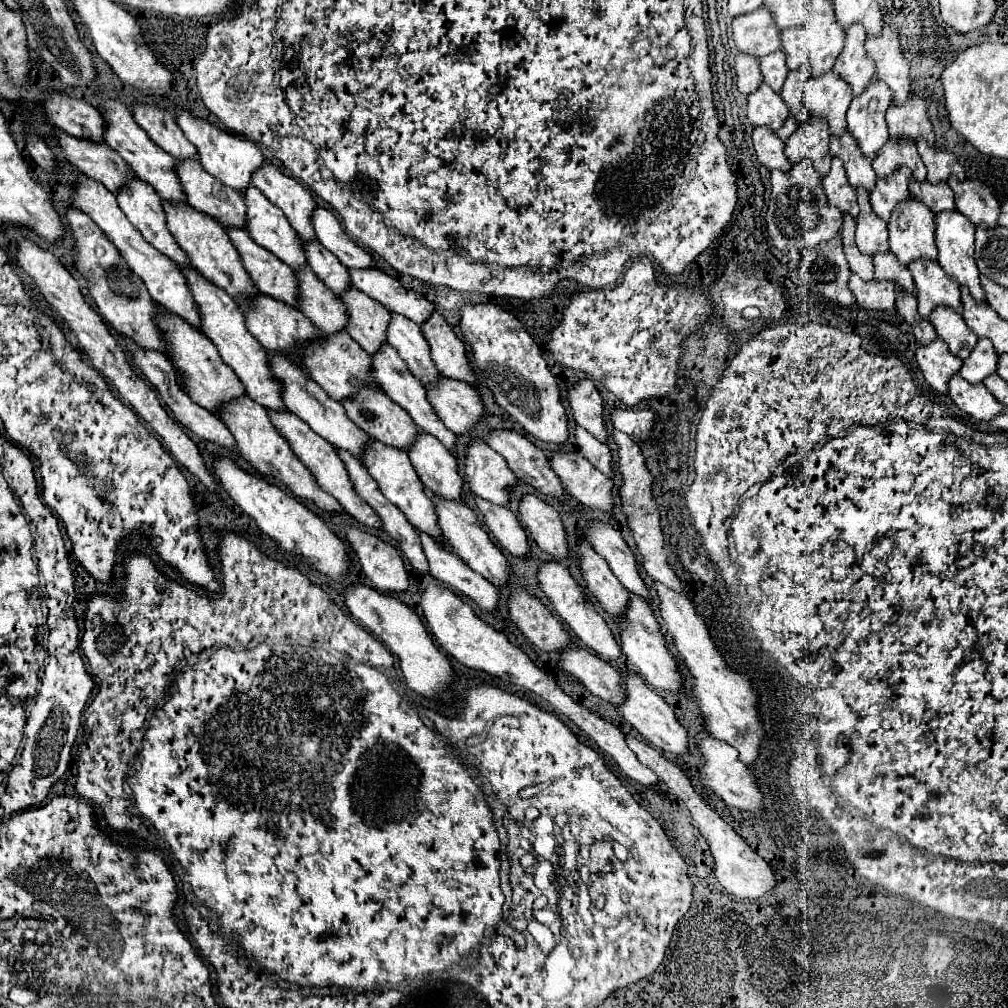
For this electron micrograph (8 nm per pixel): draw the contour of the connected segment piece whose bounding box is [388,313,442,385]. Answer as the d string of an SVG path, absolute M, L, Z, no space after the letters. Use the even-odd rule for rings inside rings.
M392 313L392 321L388 327L388 343L400 353L400 357L408 363L412 375L424 385L436 385L442 379L430 359L430 347L420 327L404 315Z

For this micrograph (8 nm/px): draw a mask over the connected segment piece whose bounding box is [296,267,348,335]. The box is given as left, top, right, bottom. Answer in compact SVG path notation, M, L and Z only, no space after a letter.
M310 267L296 271L300 281L300 311L324 333L336 335L344 331L344 323L348 323L348 313L344 311L344 303L314 275Z

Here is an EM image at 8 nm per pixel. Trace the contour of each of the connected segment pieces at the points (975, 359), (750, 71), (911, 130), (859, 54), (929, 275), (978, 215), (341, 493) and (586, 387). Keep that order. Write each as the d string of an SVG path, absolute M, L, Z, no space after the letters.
M978 337L974 351L970 351L968 359L964 359L960 367L960 377L964 377L970 383L982 383L984 377L996 373L996 357L998 355L992 347L992 341Z
M738 53L738 57L736 57L736 73L738 73L738 89L744 95L750 95L762 83L760 59L756 59L752 55Z
M908 95L908 99L902 105L896 105L896 101L890 103L886 111L886 123L892 137L908 137L918 139L920 135L928 139L928 143L934 143L934 131L928 119L928 107L926 99L918 95Z
M860 23L848 27L844 49L832 67L832 71L836 71L842 79L846 79L852 85L854 95L860 95L876 75L876 65L866 55L864 39L866 31L864 27L860 27Z
M916 259L916 263L908 263L908 269L916 283L916 299L918 299L918 313L920 317L928 319L928 315L938 305L948 305L956 313L962 313L960 301L960 285L952 283L938 261Z
M956 177L948 179L948 185L956 195L956 209L962 215L966 215L976 227L978 225L988 225L990 229L996 227L1000 203L996 201L988 185L984 185L978 179L958 181Z
M270 411L270 419L272 419L274 427L288 439L288 443L290 443L290 447L294 449L294 453L298 455L298 459L302 459L302 461L306 463L306 467L312 471L312 475L316 477L318 485L320 485L326 493L330 493L332 497L336 497L336 499L340 501L340 505L344 507L344 511L346 511L350 517L354 517L362 527L366 527L366 529L380 529L380 517L376 515L376 511L372 511L370 505L366 505L366 503L356 495L354 485L352 485L352 481L350 481L350 475L348 475L344 463L340 461L336 449L334 449L328 441L320 439L320 435L316 435L308 425L304 425L304 421L298 419L294 413L284 413L284 415L282 415L282 413L278 413L278 411Z
M582 381L568 391L568 403L574 411L574 419L580 427L590 431L598 441L606 443L606 427L604 427L604 405L598 389L592 381Z

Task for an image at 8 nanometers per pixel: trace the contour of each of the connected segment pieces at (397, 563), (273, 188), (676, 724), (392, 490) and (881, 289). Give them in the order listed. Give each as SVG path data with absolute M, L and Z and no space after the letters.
M350 527L346 533L352 549L356 551L362 571L372 585L386 593L402 593L408 589L408 573L400 553L370 533Z
M264 163L254 175L252 183L284 211L292 227L298 231L302 241L316 241L312 227L312 211L318 207L314 197L292 177L280 173L274 165Z
M628 673L626 675L626 701L618 707L622 717L656 749L660 751L668 751L674 755L688 755L688 733L684 729L684 725L676 719L674 711L670 709L670 705L656 695L640 675Z
M372 441L366 451L364 451L364 459L362 459L362 465L368 469L368 473L378 481L380 485L380 491L384 491L384 497L388 501L392 501L406 517L408 521L422 533L430 535L440 547L448 547L448 543L444 541L444 535L440 531L440 525L438 525L438 515L436 515L436 509L434 509L434 501L424 493L424 485L418 477L418 473L414 471L410 459L408 459L408 453L406 451L400 451L396 447L388 447L380 441Z
M850 275L848 285L860 307L896 313L896 285L892 281L862 281L858 275Z

